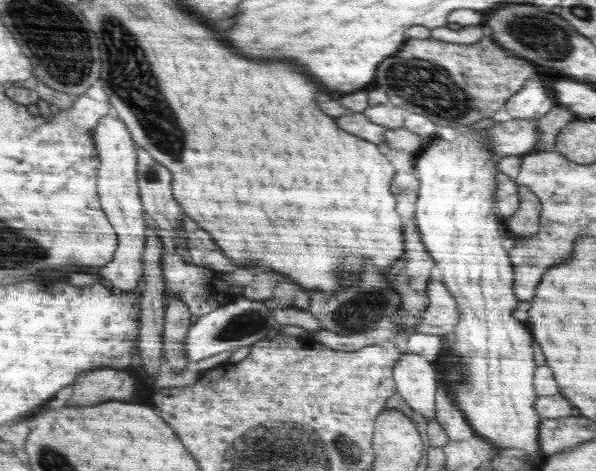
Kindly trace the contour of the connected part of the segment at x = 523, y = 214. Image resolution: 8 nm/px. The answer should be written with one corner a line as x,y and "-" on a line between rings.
519,185
521,205
512,217
505,220
510,239
514,237
534,237
538,233
541,201
524,185

